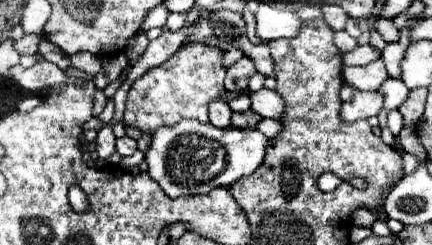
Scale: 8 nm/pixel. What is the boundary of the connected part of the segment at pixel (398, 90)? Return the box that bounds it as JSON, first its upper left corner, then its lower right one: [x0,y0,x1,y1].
[378,77,410,128]

